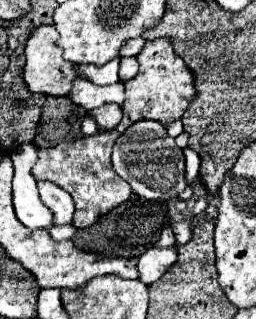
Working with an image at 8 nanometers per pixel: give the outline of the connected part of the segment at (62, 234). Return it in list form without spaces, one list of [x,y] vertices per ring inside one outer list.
[[[64,224],[64,226],[52,226],[52,228],[48,230],[50,238],[52,238],[52,240],[56,240],[56,242],[70,240],[70,238],[74,236],[74,232],[76,232],[76,228],[72,228],[72,224]]]

